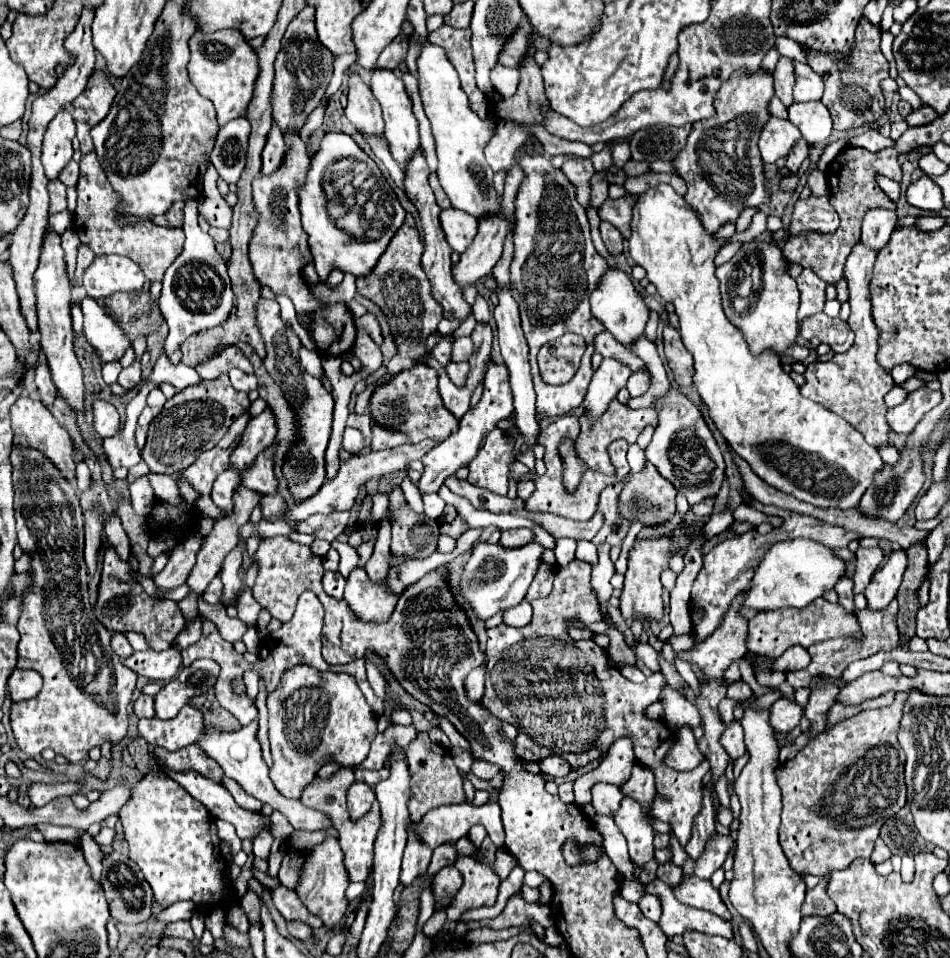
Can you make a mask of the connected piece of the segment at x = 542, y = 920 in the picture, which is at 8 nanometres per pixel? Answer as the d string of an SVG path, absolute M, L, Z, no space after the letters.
M515 892L515 894L507 900L505 910L503 910L497 918L485 920L483 926L497 928L497 930L499 930L499 928L513 928L513 926L531 928L531 922L539 922L543 928L549 928L549 926L555 924L555 918L553 918L553 912L551 912L549 906L525 902L525 900L521 898L521 892Z

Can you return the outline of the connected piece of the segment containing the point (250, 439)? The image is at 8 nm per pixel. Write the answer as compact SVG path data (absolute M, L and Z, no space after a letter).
M265 408L259 416L249 420L249 424L239 440L239 446L231 454L231 466L237 472L247 468L265 446L275 442L275 436L277 436L275 414L271 408Z

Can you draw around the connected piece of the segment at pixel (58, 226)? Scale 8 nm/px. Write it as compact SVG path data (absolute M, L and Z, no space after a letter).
M63 210L63 212L49 216L49 226L59 234L63 234L69 228L69 224L71 224L71 212L69 210Z

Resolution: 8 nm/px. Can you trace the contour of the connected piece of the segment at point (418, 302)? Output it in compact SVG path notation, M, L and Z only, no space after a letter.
M407 214L387 252L379 258L375 272L371 272L367 280L357 280L357 292L375 302L391 326L391 336L397 346L397 354L387 364L387 372L391 376L411 370L419 364L427 364L427 358L431 356L431 352L427 352L427 336L437 330L437 324L443 318L443 306L431 294L431 284L427 274L423 272L421 256L423 242L415 218Z

